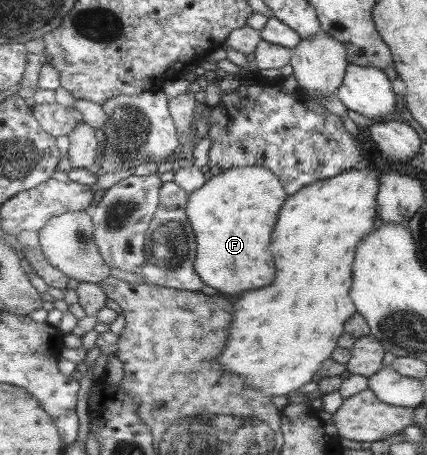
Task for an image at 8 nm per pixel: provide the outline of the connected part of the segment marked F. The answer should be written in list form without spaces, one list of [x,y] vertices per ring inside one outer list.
[[[245,166],[221,172],[209,181],[203,188],[190,194],[188,202],[188,217],[198,238],[197,262],[194,267],[199,270],[199,276],[207,286],[217,288],[225,294],[241,294],[245,290],[257,290],[271,286],[277,276],[275,258],[269,250],[271,234],[279,220],[281,208],[289,197],[281,179],[266,166]]]

